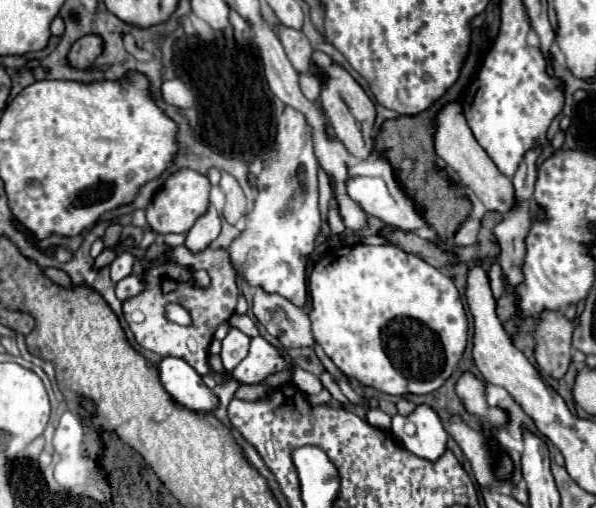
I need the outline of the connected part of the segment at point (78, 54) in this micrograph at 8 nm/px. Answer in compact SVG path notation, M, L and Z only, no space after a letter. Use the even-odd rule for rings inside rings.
M83 36L71 48L69 62L77 68L89 68L91 62L101 54L101 46L103 46L103 42L99 36Z

